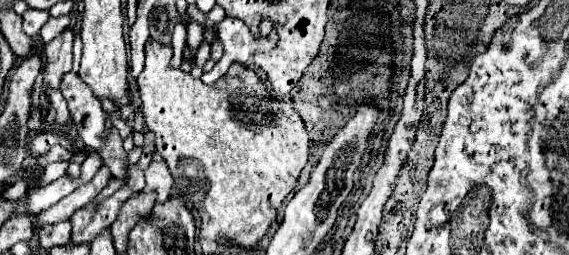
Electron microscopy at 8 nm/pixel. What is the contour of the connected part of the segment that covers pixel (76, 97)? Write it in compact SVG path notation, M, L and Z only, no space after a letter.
M73 70L67 72L67 74L63 74L61 84L59 84L59 90L63 92L63 96L67 100L71 118L73 118L73 122L77 126L77 132L79 132L81 140L85 142L85 146L89 146L91 150L95 150L95 152L101 154L105 166L111 170L111 174L115 178L125 178L127 176L127 166L125 166L127 154L123 150L123 140L121 140L119 132L117 132L117 128L109 128L109 132L107 132L107 126L105 126L107 124L107 116L105 116L105 112L103 112L101 102L97 100L97 96L91 94L89 86L83 86L81 78Z

